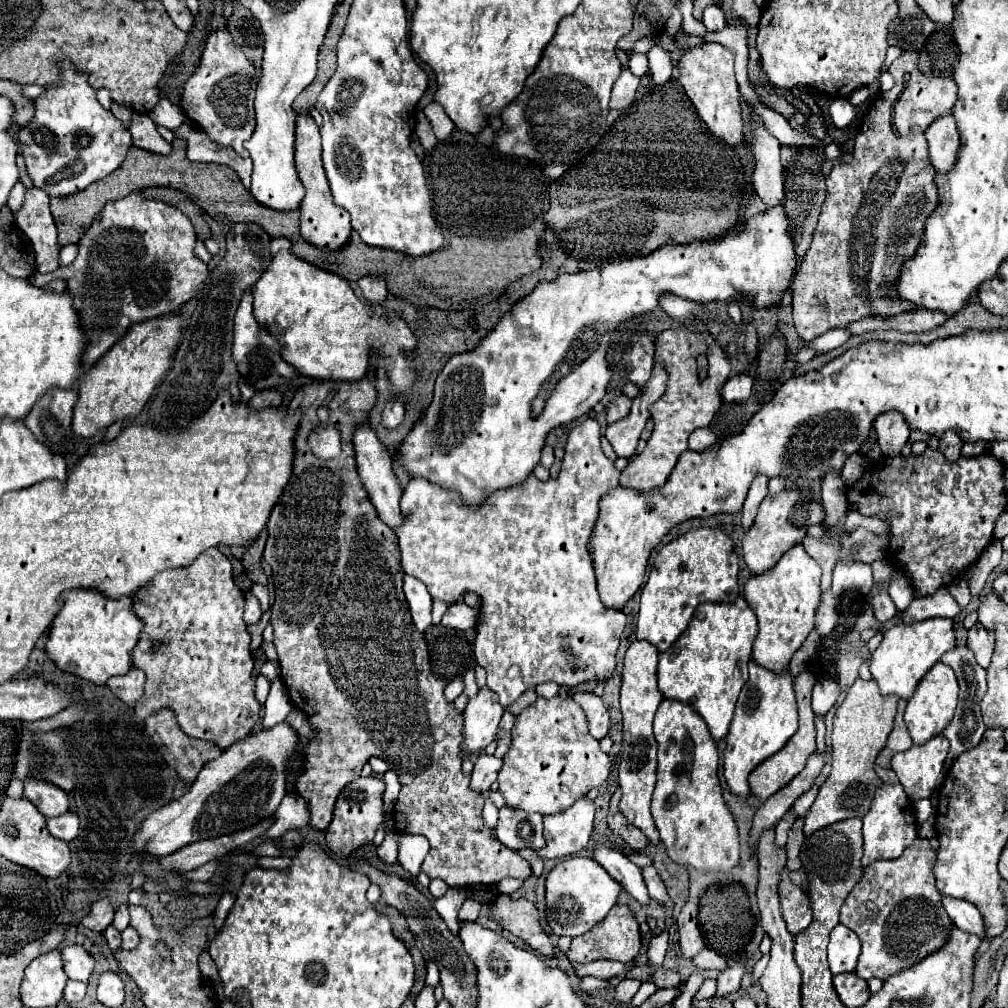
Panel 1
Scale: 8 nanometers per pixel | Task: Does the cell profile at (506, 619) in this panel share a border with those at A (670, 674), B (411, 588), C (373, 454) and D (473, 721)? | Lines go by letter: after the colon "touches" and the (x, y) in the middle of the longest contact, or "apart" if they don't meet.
A: apart
B: touches (422, 583)
C: touches (400, 511)
D: touches (496, 695)

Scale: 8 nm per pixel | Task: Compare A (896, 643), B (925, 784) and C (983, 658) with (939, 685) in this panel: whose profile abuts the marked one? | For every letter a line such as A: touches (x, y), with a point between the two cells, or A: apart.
A: touches (922, 678)
B: touches (928, 738)
C: apart

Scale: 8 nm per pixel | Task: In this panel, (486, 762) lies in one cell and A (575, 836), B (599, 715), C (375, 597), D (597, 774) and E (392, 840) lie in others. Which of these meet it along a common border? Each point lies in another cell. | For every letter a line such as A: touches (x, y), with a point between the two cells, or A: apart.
A: apart
B: apart
C: touches (474, 791)
D: touches (499, 769)
E: apart

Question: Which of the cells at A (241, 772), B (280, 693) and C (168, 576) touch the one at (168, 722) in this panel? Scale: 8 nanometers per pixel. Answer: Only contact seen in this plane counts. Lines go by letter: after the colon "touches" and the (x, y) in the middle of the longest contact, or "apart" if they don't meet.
A: touches (202, 767)
B: apart
C: touches (182, 729)

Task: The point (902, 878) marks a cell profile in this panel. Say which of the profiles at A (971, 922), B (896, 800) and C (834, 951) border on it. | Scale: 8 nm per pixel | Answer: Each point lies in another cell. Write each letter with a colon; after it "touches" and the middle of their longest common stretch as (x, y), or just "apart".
A: touches (946, 911)
B: touches (895, 857)
C: touches (858, 939)

